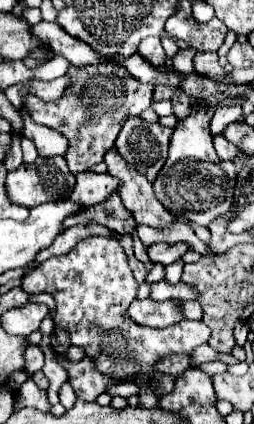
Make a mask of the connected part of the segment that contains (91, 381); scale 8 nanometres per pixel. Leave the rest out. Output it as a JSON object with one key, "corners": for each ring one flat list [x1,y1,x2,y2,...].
{"corners":[[61,353,55,355,55,359,59,361,59,365,63,365,63,369,69,375,69,385,75,389,75,393,79,395,79,399,83,401,95,401,101,393,105,393,113,383,121,381,115,375,107,375,95,369,95,363,91,357,83,357,81,361,69,361,65,359]]}

